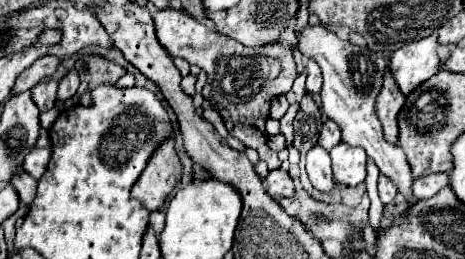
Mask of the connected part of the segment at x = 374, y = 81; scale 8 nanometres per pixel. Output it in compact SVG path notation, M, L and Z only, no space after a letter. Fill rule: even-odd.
M305 26L305 30L299 36L299 50L301 50L301 54L315 58L317 64L321 66L321 72L323 72L321 106L323 106L323 112L341 126L343 142L349 146L365 148L367 156L371 156L375 160L381 174L391 178L397 184L399 192L405 194L409 204L413 204L415 198L411 196L413 178L411 178L409 162L397 144L385 142L381 124L379 124L379 120L375 116L375 108L373 108L375 98L381 90L383 72L387 68L387 62L383 60L383 56L371 52L369 48L353 46L351 42L339 40L325 26Z

